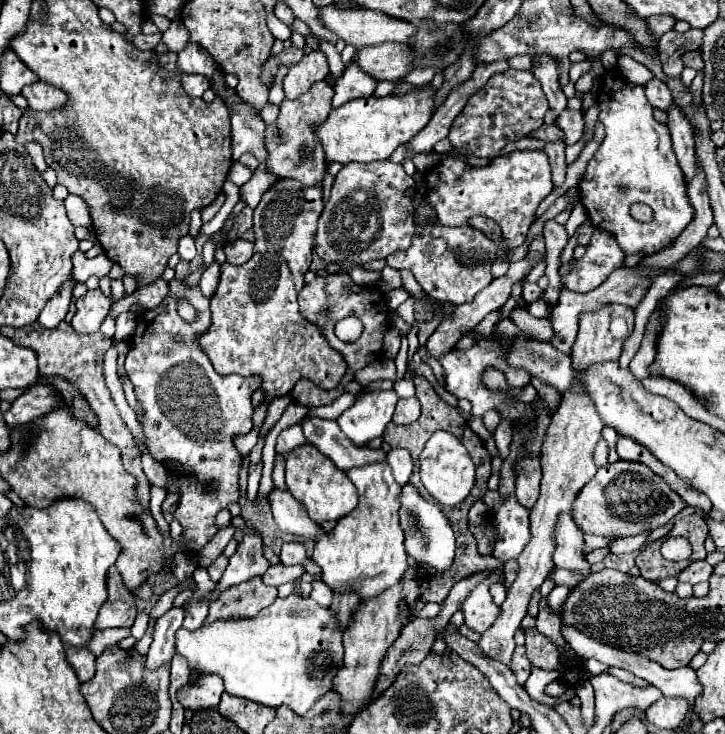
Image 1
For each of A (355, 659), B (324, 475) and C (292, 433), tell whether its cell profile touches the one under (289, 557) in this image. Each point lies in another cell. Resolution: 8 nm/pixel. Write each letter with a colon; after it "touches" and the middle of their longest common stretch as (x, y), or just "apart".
A: apart
B: apart
C: apart

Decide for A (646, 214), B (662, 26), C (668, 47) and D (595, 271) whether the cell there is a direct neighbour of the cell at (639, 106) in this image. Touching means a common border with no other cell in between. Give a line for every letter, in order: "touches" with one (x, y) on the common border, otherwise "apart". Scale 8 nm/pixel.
A: touches (636, 219)
B: apart
C: apart
D: touches (613, 237)

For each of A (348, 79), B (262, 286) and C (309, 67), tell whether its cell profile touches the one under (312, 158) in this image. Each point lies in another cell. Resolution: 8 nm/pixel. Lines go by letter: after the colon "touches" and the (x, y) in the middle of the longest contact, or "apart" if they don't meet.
A: touches (332, 96)
B: touches (301, 182)
C: touches (305, 92)

